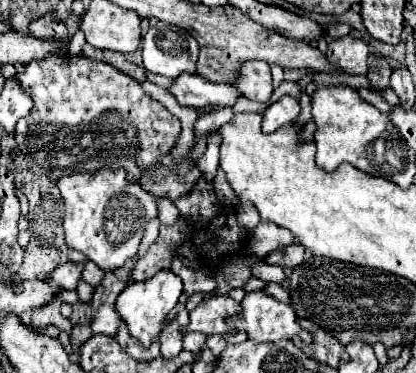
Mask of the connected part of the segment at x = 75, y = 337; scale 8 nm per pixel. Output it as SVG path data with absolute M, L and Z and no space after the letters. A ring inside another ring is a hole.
M89 324L73 326L73 332L71 332L71 346L73 346L73 352L77 354L79 348L81 348L81 344L83 344L87 338L91 338L91 336L93 336L93 332L91 332Z

